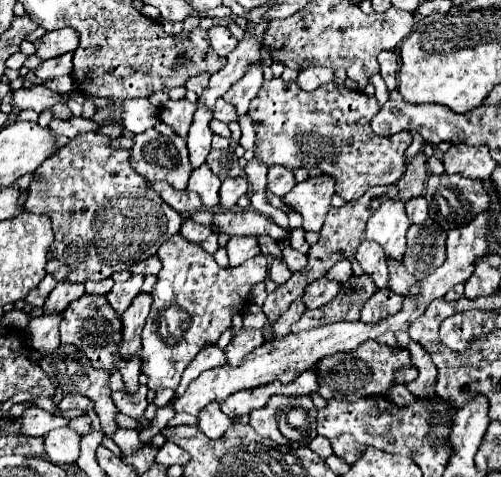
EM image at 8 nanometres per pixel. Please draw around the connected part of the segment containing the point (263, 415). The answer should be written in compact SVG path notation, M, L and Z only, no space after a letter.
M275 395L271 397L271 401L263 407L253 411L251 417L251 427L261 435L261 437L269 437L281 445L305 445L305 441L301 441L301 437L297 439L287 439L281 429L279 429L279 419L281 413L285 415L289 409L293 407L301 407L301 409L313 409L313 401L309 397L285 397L285 395Z

